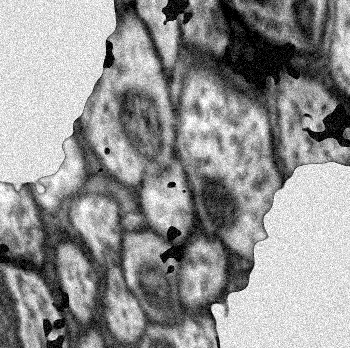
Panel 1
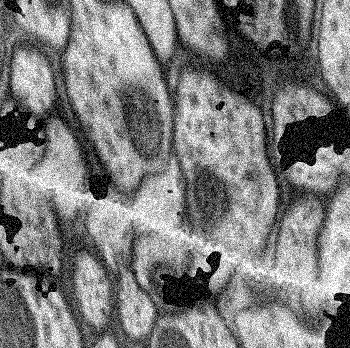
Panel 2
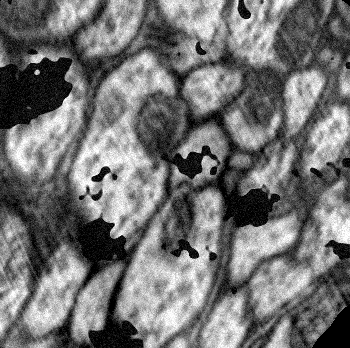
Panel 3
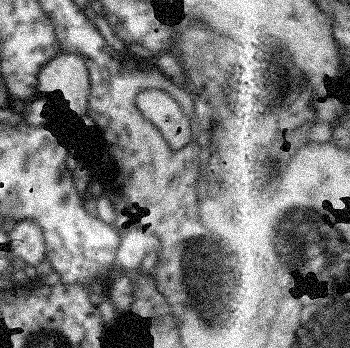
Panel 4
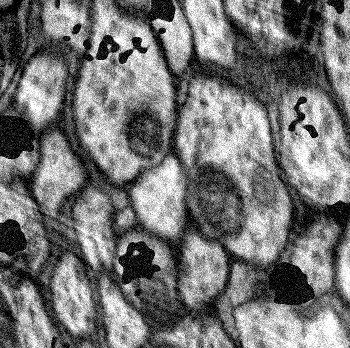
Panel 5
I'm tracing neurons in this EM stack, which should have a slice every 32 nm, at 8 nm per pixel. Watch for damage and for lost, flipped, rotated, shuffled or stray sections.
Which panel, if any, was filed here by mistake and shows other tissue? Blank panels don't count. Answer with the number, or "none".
4

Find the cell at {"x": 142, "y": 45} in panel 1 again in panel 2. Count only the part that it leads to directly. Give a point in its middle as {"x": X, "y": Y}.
{"x": 122, "y": 98}

